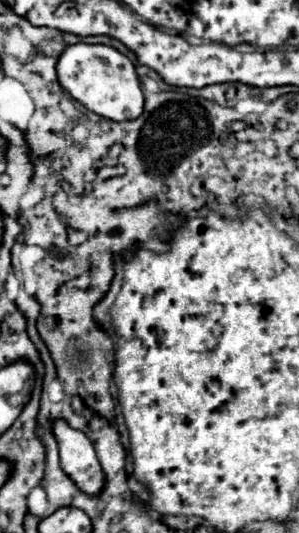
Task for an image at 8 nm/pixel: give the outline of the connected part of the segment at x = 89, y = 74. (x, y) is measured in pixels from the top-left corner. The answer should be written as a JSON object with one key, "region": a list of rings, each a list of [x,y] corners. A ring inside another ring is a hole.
{"region":[[[77,43],[63,51],[57,63],[59,83],[73,99],[83,103],[89,111],[107,117],[111,121],[129,121],[137,119],[143,113],[143,93],[135,65],[113,47],[107,45],[87,45]]]}

